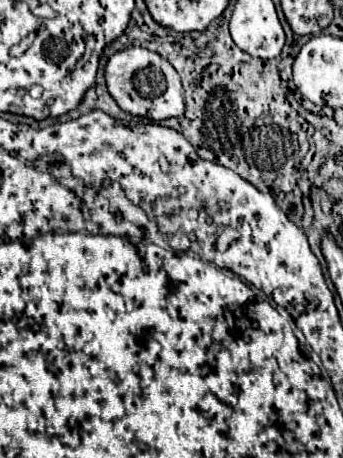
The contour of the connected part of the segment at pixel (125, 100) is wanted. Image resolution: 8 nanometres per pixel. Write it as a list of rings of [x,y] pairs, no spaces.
[[[128,46],[124,50],[118,50],[108,58],[104,78],[110,96],[124,112],[132,116],[142,116],[158,122],[184,114],[184,90],[180,84],[180,76],[170,66],[170,62],[156,52],[140,46]]]

